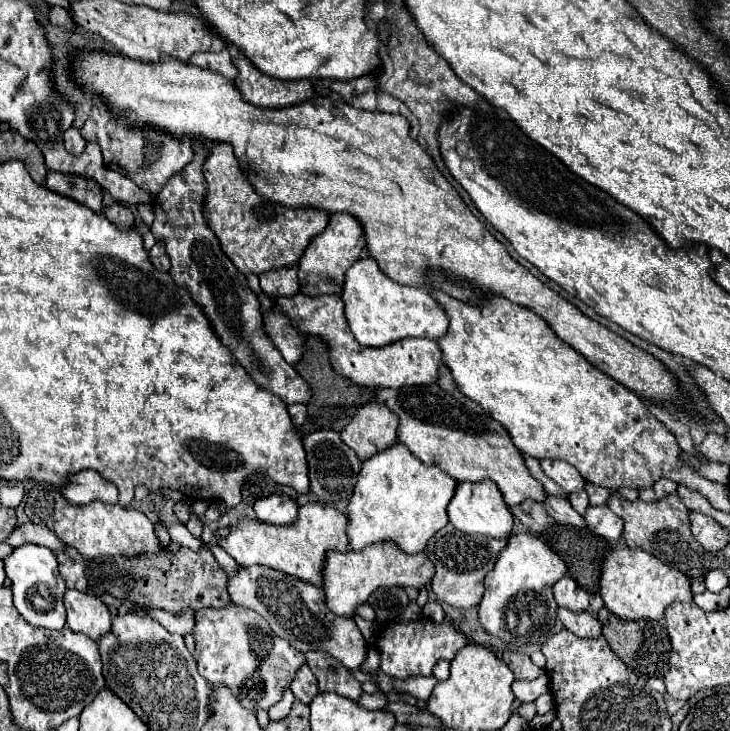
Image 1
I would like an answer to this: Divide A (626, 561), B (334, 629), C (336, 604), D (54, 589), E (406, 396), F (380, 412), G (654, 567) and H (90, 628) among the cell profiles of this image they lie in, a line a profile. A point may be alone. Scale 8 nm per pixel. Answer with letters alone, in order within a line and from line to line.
A G
B
C
D
E
F
H

